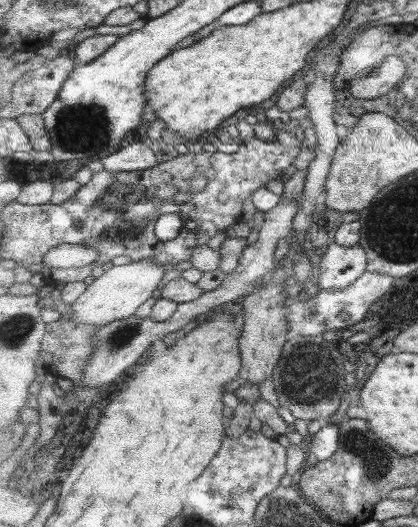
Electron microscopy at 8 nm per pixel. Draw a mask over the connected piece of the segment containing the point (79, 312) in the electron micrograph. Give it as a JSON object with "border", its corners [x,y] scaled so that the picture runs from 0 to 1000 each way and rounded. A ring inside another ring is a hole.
{"border":[[[368,490],[268,507],[249,522],[234,526],[211,545],[211,552],[191,564],[191,569],[175,577],[172,603],[187,615],[196,611],[225,615],[225,619],[254,619],[278,607],[309,605],[330,592],[330,584],[340,584],[359,565],[368,565],[404,509],[397,501],[378,501]]]}

